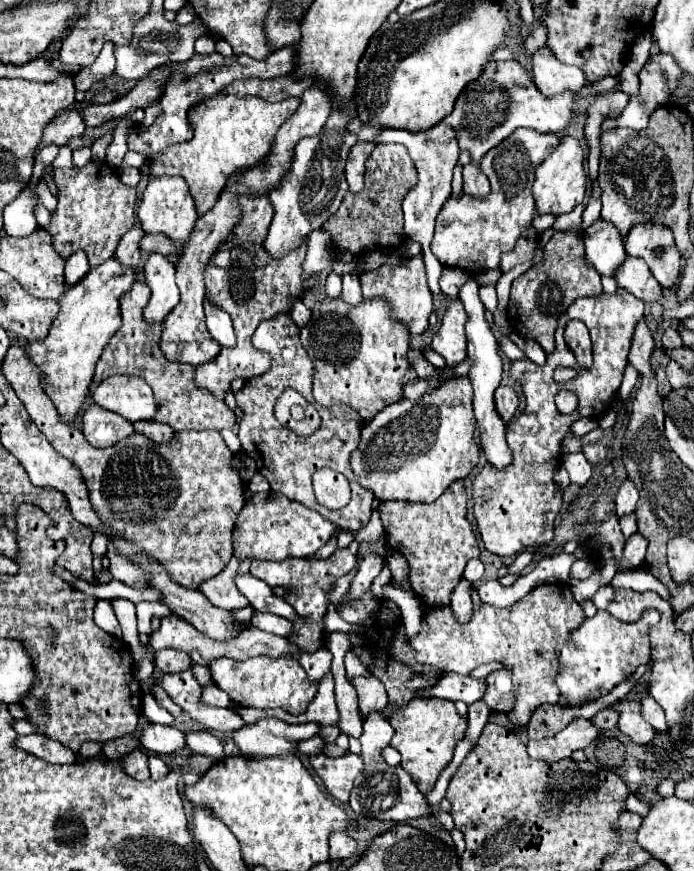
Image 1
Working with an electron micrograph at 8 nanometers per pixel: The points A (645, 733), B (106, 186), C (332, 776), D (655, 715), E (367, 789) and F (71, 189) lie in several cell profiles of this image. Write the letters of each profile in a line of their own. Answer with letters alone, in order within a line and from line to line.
A
B F
C
D
E

